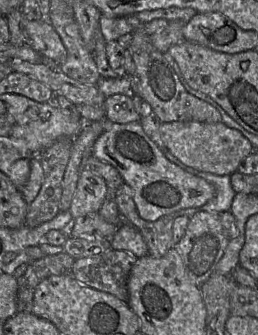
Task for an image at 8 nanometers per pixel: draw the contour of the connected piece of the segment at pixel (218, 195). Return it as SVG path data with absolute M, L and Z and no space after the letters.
M165 148L160 149L169 161L181 167L184 171L205 179L206 181L211 183L215 188L215 196L209 202L200 207L192 207L178 210L172 213L172 219L175 219L176 217L183 215L191 217L198 211L222 213L231 210L231 204L236 192L233 190L231 186L230 175L215 175L212 173L198 171L192 167L183 164Z

